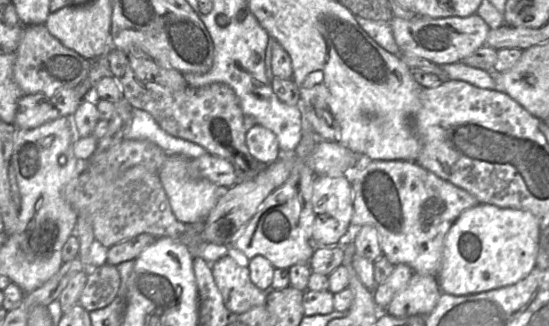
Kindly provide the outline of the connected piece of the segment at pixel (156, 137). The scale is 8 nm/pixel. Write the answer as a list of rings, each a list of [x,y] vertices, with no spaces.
[[[133,107],[132,120],[125,130],[124,139],[148,140],[168,154],[183,155],[187,158],[197,158],[208,153],[205,148],[194,142],[167,133],[149,112],[140,108]]]

